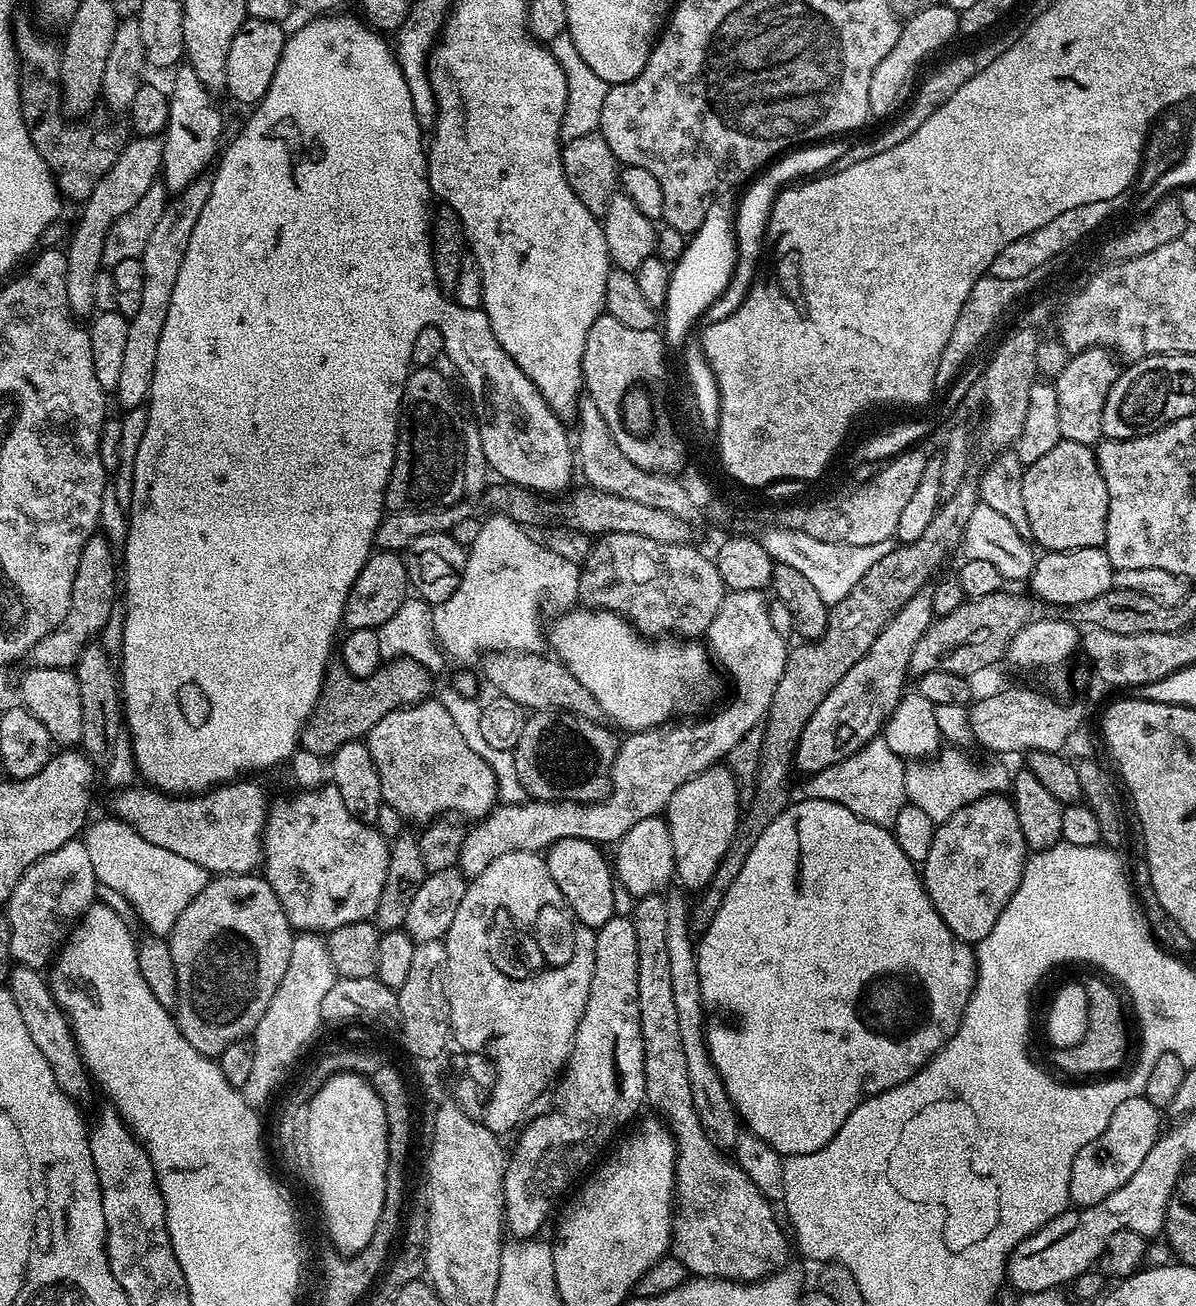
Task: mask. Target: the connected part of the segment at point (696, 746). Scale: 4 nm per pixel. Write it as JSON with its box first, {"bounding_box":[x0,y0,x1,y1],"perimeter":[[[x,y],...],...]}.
{"bounding_box":[459,591,789,878],"perimeter":[[[729,591],[714,616],[714,622],[710,622],[706,633],[707,647],[715,663],[728,671],[732,688],[736,691],[732,701],[713,720],[680,722],[675,726],[625,735],[614,758],[612,786],[607,797],[595,804],[531,798],[521,804],[501,803],[465,831],[459,871],[471,878],[482,874],[482,870],[486,870],[494,858],[502,858],[502,854],[540,854],[562,838],[582,838],[601,846],[615,845],[626,830],[642,822],[642,818],[661,815],[682,782],[690,782],[690,778],[702,774],[702,770],[715,768],[727,758],[730,750],[734,750],[736,743],[749,730],[761,727],[770,710],[774,690],[778,690],[778,678],[782,678],[782,670],[788,661],[789,645],[784,645],[787,644],[785,637],[770,626],[770,600],[764,596],[763,591]]]}

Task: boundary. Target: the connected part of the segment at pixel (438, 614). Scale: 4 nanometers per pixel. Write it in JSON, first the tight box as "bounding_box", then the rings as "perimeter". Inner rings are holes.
{"bounding_box":[432,514,581,666],"perimeter":[[[492,514],[481,523],[472,545],[467,545],[466,566],[458,582],[458,590],[446,598],[446,602],[432,609],[432,625],[439,647],[460,666],[472,666],[489,652],[534,652],[546,644],[546,628],[540,625],[540,607],[549,600],[556,610],[564,610],[578,597],[581,565],[532,540],[527,527],[501,514]]]}

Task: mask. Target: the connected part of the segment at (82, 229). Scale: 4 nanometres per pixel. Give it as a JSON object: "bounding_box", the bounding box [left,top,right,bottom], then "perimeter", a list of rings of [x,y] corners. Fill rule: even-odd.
{"bounding_box":[64,136,164,318],"perimeter":[[[136,136],[125,143],[122,154],[102,174],[98,186],[90,190],[87,200],[83,201],[80,221],[68,240],[68,248],[64,252],[66,258],[66,298],[70,302],[70,310],[77,318],[88,318],[93,315],[94,278],[102,271],[104,262],[104,246],[106,234],[112,224],[122,218],[150,190],[150,186],[158,183],[164,167],[164,141],[160,136]]]}

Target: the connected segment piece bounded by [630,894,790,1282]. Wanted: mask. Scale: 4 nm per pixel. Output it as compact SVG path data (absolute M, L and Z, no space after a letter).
M663 895L642 896L635 901L630 919L634 926L634 934L638 937L638 1014L640 1015L640 1029L642 1030L642 1046L644 1047L644 1094L647 1103L653 1104L655 1115L668 1125L668 1129L672 1132L672 1137L676 1140L676 1191L674 1193L675 1203L678 1205L678 1211L675 1213L672 1222L672 1247L671 1255L675 1256L678 1262L682 1262L685 1270L692 1276L709 1276L710 1278L718 1278L719 1280L739 1280L741 1282L751 1282L754 1280L765 1280L766 1277L774 1272L781 1271L785 1267L784 1264L788 1260L788 1244L790 1248L790 1240L780 1229L780 1224L776 1221L776 1212L773 1201L767 1200L760 1191L758 1186L754 1186L754 1182L750 1182L750 1178L745 1172L736 1165L735 1159L731 1155L725 1154L721 1149L717 1148L712 1137L704 1129L700 1121L698 1110L694 1106L694 1098L690 1090L690 1074L686 1074L686 1054L682 1054L682 1033L678 1030L678 1010L674 1007L674 993L672 990L670 979L670 954L666 954L666 906L667 899Z

